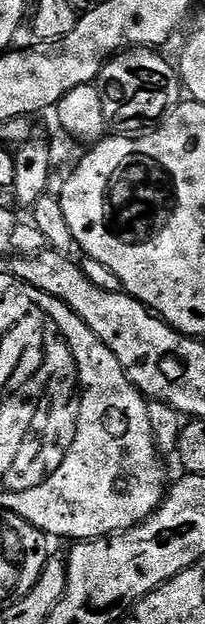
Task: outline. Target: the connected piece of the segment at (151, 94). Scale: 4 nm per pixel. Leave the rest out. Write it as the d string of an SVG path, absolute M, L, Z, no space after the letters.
M127 49L115 55L103 65L96 86L107 124L115 123L122 133L138 133L147 125L157 124L178 106L184 95L175 64L154 49Z

